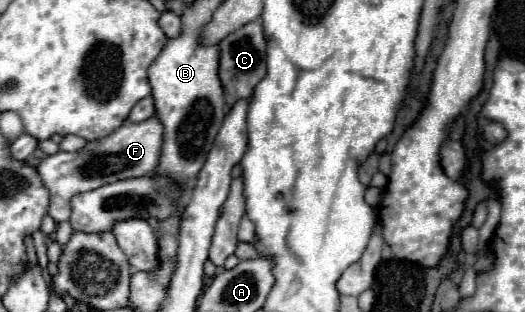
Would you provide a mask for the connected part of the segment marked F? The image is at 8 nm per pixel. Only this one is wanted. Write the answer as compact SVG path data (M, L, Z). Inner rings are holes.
M154 117L142 121L142 123L130 123L126 121L120 129L110 133L104 139L88 141L84 149L76 153L60 151L56 155L44 157L36 171L40 179L44 181L46 189L50 191L50 205L48 213L56 223L70 219L70 199L82 191L90 191L96 187L102 187L106 183L114 183L120 179L130 177L144 177L152 173L158 165L162 147L162 123Z

